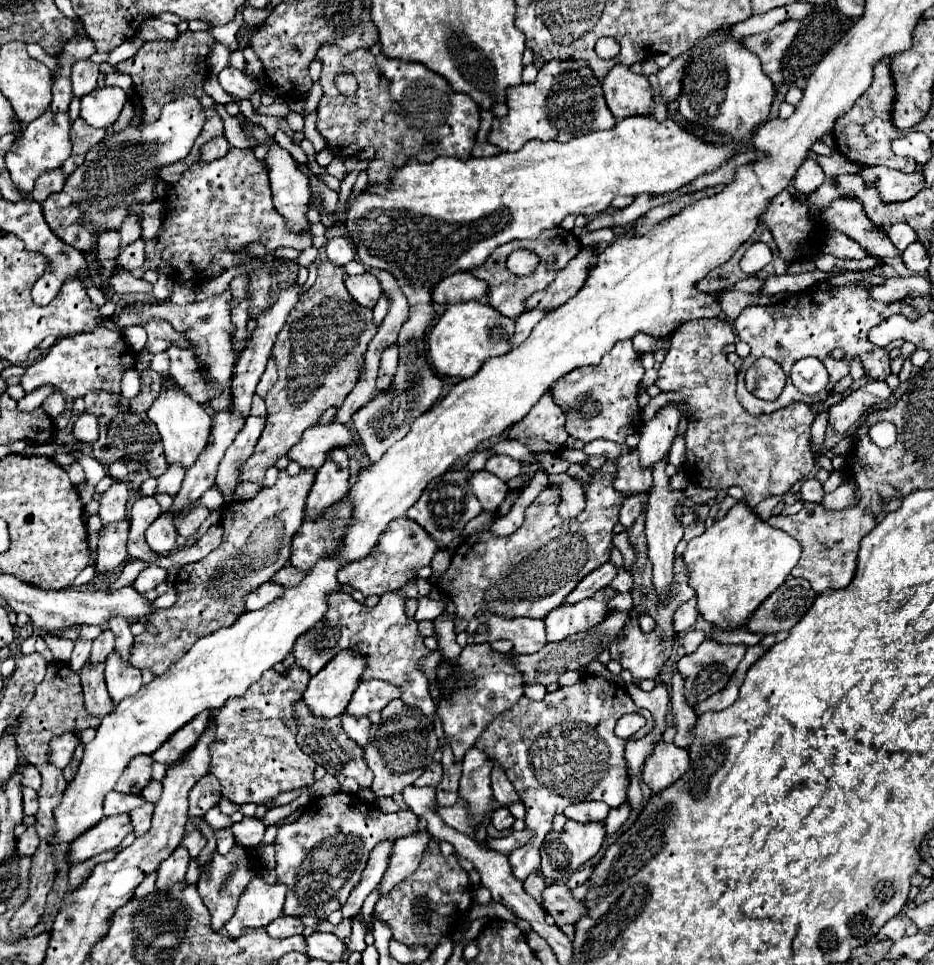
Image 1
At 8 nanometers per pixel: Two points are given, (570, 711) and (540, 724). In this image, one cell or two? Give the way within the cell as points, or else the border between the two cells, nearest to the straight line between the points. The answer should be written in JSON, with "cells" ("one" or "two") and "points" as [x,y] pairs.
{"cells":"one","points":[[559,718]]}

